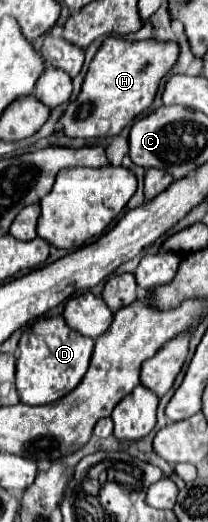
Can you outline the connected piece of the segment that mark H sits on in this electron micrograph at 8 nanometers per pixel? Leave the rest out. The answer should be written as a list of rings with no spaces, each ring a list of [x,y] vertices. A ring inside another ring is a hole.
[[[108,37],[94,55],[78,97],[68,103],[60,117],[62,133],[66,137],[102,139],[118,135],[128,123],[142,115],[154,101],[160,79],[172,69],[178,59],[176,43],[126,41],[120,37]]]

